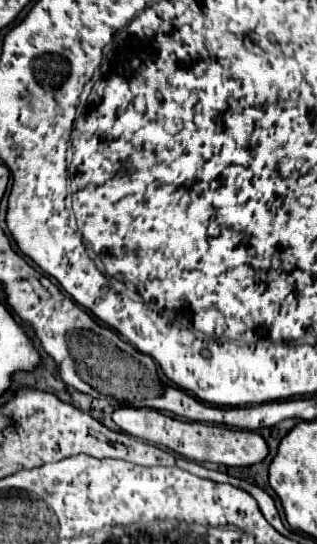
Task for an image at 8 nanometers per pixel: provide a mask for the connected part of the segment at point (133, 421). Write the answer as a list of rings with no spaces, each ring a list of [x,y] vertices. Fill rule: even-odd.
[[[122,406],[114,410],[112,420],[122,428],[122,432],[146,442],[154,442],[158,446],[166,446],[176,454],[196,462],[212,462],[224,466],[252,466],[262,462],[270,452],[266,440],[258,432],[236,430],[236,428],[216,426],[216,424],[202,424],[202,422],[182,422],[150,408]]]

